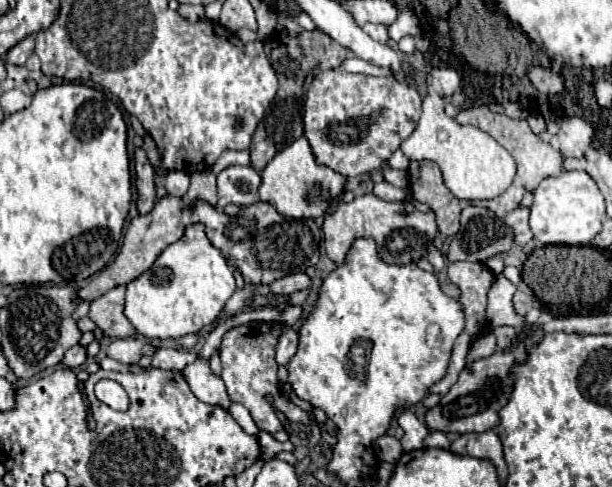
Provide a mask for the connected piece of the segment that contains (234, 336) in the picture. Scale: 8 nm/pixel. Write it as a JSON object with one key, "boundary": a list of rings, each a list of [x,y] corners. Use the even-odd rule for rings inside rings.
{"boundary":[[[248,322],[248,324],[230,328],[224,334],[222,346],[220,346],[222,380],[226,384],[230,400],[246,406],[250,410],[254,422],[262,422],[262,424],[258,424],[258,428],[262,428],[268,434],[276,434],[278,430],[284,428],[276,416],[276,410],[280,410],[288,422],[296,422],[296,424],[304,424],[304,426],[314,424],[314,418],[306,410],[302,410],[300,406],[290,402],[286,396],[282,396],[282,390],[280,390],[280,380],[276,376],[278,364],[276,364],[274,356],[276,356],[278,338],[284,330],[288,330],[288,324],[284,324],[284,322]],[[268,394],[274,398],[274,402],[266,400]]]}

